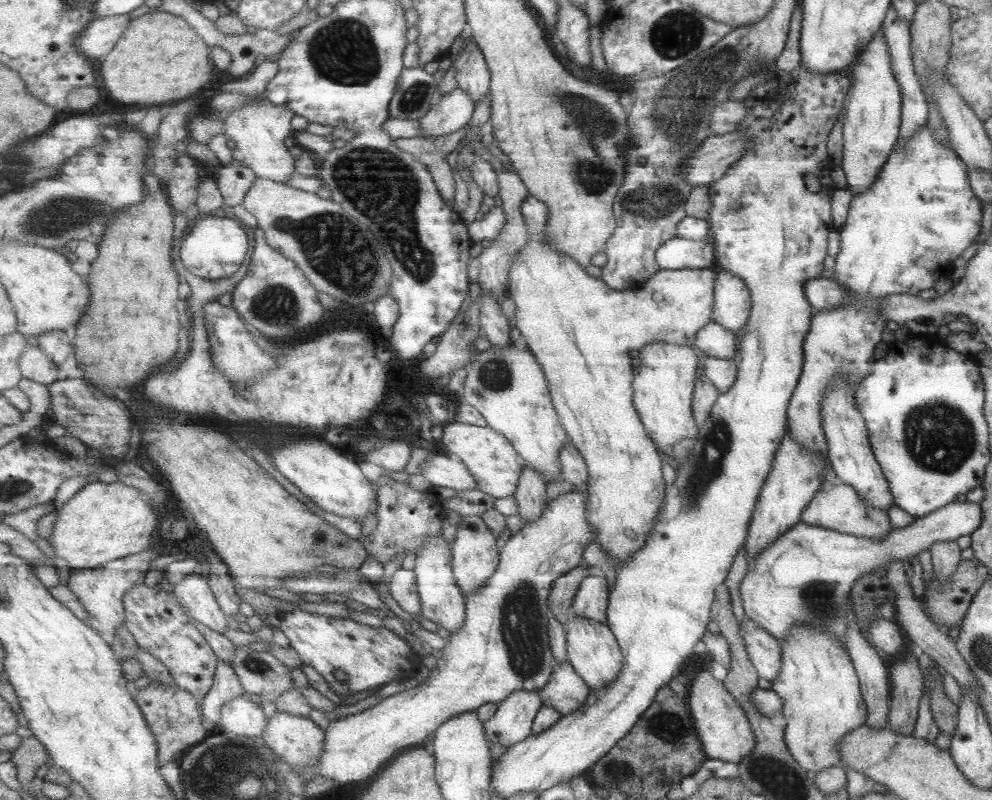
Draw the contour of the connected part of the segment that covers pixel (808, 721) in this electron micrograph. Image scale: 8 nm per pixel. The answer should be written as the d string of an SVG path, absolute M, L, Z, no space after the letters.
M797 624L786 640L781 642L782 667L771 689L783 700L783 715L786 728L783 730L785 742L796 762L814 776L818 770L831 766L842 766L839 742L853 730L860 728L867 719L866 703L859 685L859 678L852 665L850 654L841 648L837 638L817 630L816 626Z

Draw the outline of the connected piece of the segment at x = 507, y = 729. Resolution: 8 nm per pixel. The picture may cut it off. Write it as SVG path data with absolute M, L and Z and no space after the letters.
M521 690L512 694L501 703L495 717L485 722L489 739L494 745L501 741L504 746L510 747L528 740L535 733L535 722L544 705L545 701L540 691Z

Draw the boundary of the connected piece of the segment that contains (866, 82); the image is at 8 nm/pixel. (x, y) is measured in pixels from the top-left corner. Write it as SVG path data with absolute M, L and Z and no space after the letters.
M879 30L874 35L874 39L866 45L864 51L858 55L858 59L854 61L854 65L847 72L850 80L854 83L850 84L847 93L847 106L844 106L846 113L843 119L843 161L842 168L846 173L846 180L848 181L848 189L852 194L866 193L870 189L870 185L876 182L876 177L880 174L880 170L887 158L892 154L893 148L897 144L897 138L902 120L902 91L900 85L894 77L892 71L892 57L886 45L886 37L883 35L884 30Z

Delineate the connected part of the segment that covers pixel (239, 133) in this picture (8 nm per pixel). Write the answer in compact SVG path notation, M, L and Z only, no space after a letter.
M255 98L246 103L240 111L230 113L226 120L226 135L230 136L234 158L242 161L246 166L253 168L260 178L274 180L275 182L290 183L296 174L296 158L294 149L286 144L288 136L292 137L294 128L292 120L296 112L290 106L273 104L270 100L260 101Z

